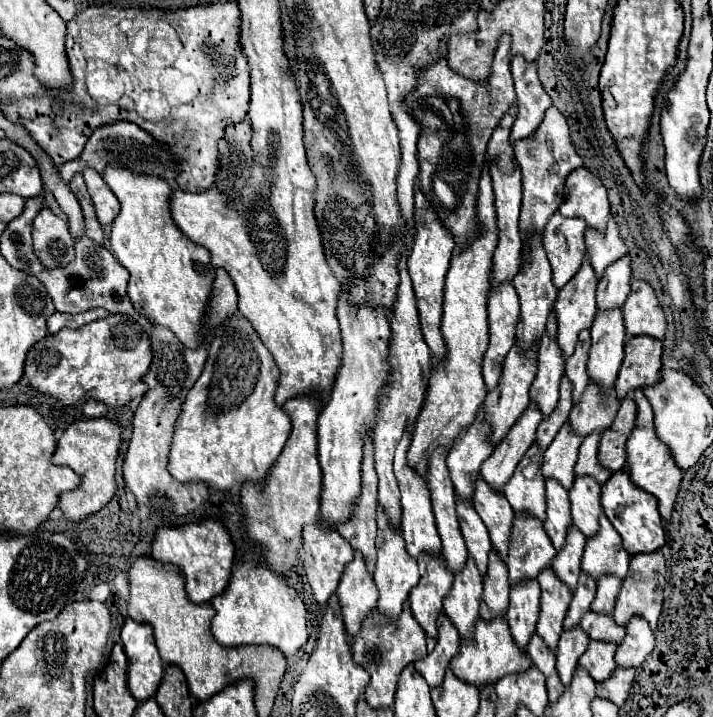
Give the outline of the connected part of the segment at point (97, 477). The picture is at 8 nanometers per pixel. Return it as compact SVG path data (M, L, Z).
M107 417L77 421L65 429L65 433L59 439L59 445L53 453L53 463L67 465L81 477L79 487L75 487L73 491L65 491L59 497L59 507L67 519L81 521L111 501L111 497L117 489L115 461L117 461L119 447L121 447L121 433L123 433L123 427L117 421L107 419Z

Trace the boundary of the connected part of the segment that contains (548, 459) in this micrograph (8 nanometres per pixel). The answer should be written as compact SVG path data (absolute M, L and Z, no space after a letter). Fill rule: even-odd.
M565 423L561 431L555 435L551 445L543 451L543 463L541 473L545 479L557 479L565 489L573 485L575 473L573 465L577 461L577 449L581 445L583 437L573 435L569 431L569 425Z

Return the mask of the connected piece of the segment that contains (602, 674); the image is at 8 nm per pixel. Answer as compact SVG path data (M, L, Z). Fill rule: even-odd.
M591 641L587 651L579 659L579 667L583 667L597 683L601 683L609 679L609 675L613 675L613 671L617 669L615 659L613 659L615 649L617 649L615 643Z

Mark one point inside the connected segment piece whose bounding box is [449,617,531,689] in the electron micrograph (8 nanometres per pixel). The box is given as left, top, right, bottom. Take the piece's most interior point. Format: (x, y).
(491, 654)

